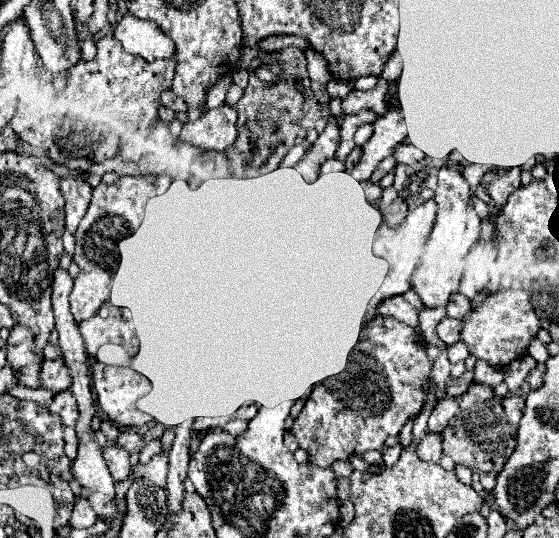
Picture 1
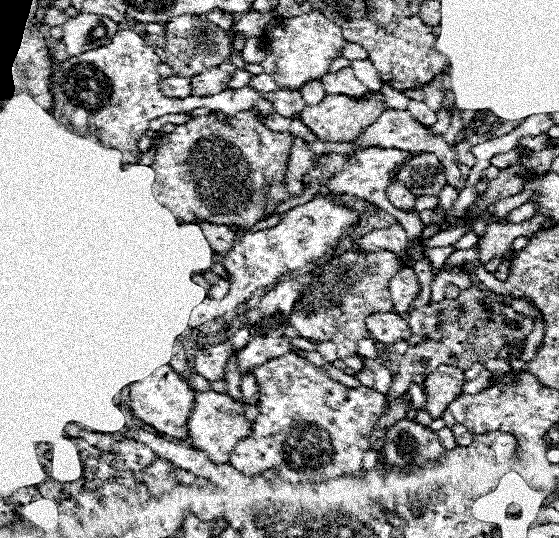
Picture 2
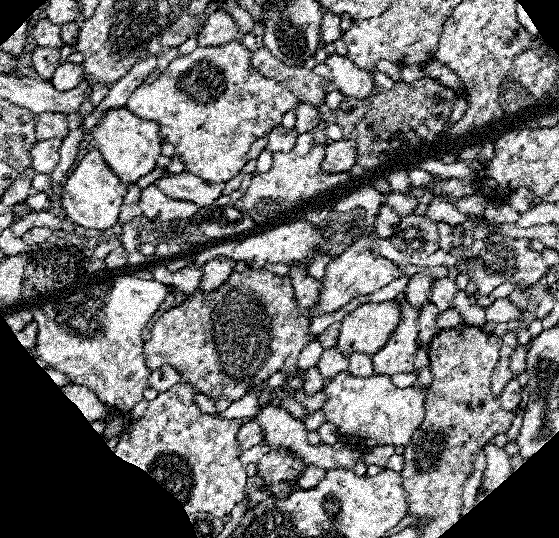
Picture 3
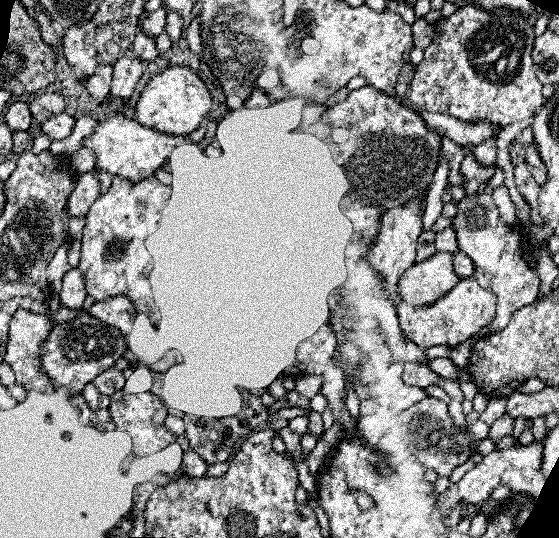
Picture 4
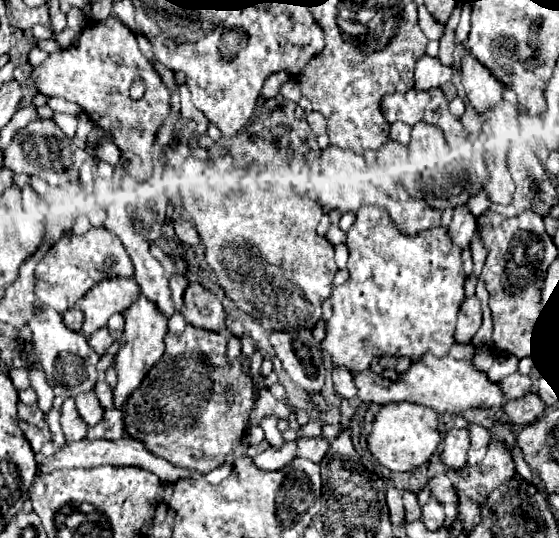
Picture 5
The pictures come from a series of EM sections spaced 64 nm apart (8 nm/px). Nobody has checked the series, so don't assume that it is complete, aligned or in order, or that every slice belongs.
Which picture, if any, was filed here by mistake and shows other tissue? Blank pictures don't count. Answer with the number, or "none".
none

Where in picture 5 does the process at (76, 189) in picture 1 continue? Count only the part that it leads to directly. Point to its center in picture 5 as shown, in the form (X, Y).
(463, 226)

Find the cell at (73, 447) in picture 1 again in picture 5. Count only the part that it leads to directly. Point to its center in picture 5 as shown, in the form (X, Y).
(433, 515)

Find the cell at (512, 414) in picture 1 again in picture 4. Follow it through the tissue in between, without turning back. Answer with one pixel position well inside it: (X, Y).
(537, 168)

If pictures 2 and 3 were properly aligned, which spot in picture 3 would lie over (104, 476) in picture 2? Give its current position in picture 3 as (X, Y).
(8, 153)

